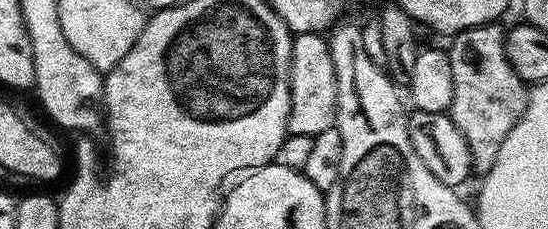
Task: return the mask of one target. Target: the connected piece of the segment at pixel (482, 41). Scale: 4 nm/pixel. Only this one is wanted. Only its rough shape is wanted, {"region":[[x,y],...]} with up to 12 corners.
{"region":[[507,30],[453,34],[448,112],[478,175],[526,110]]}

